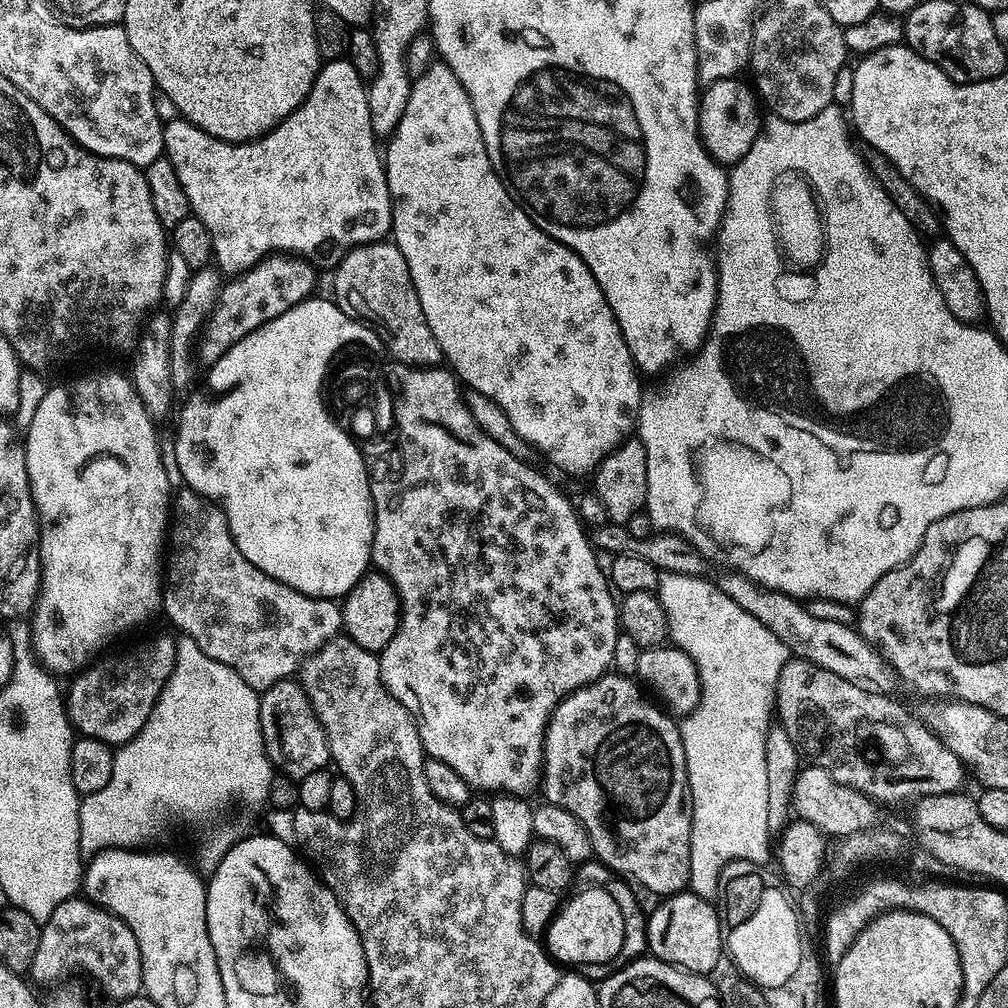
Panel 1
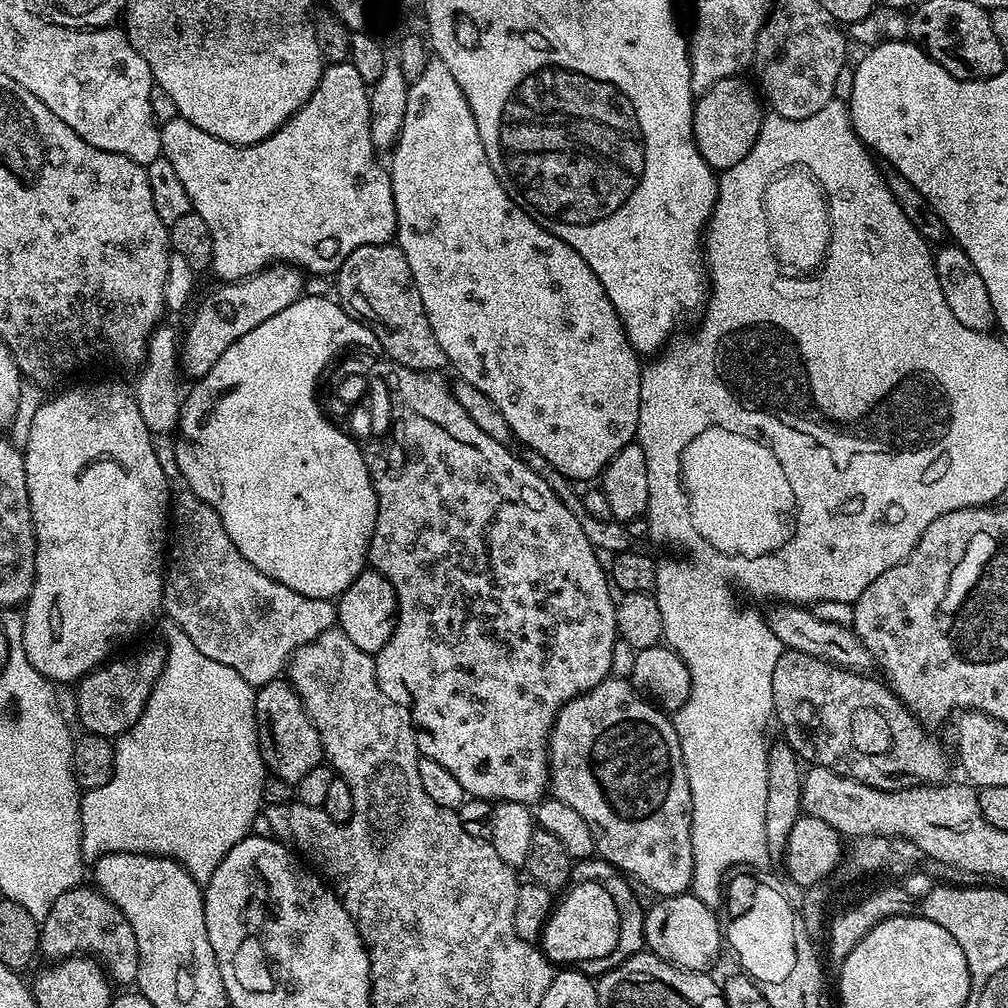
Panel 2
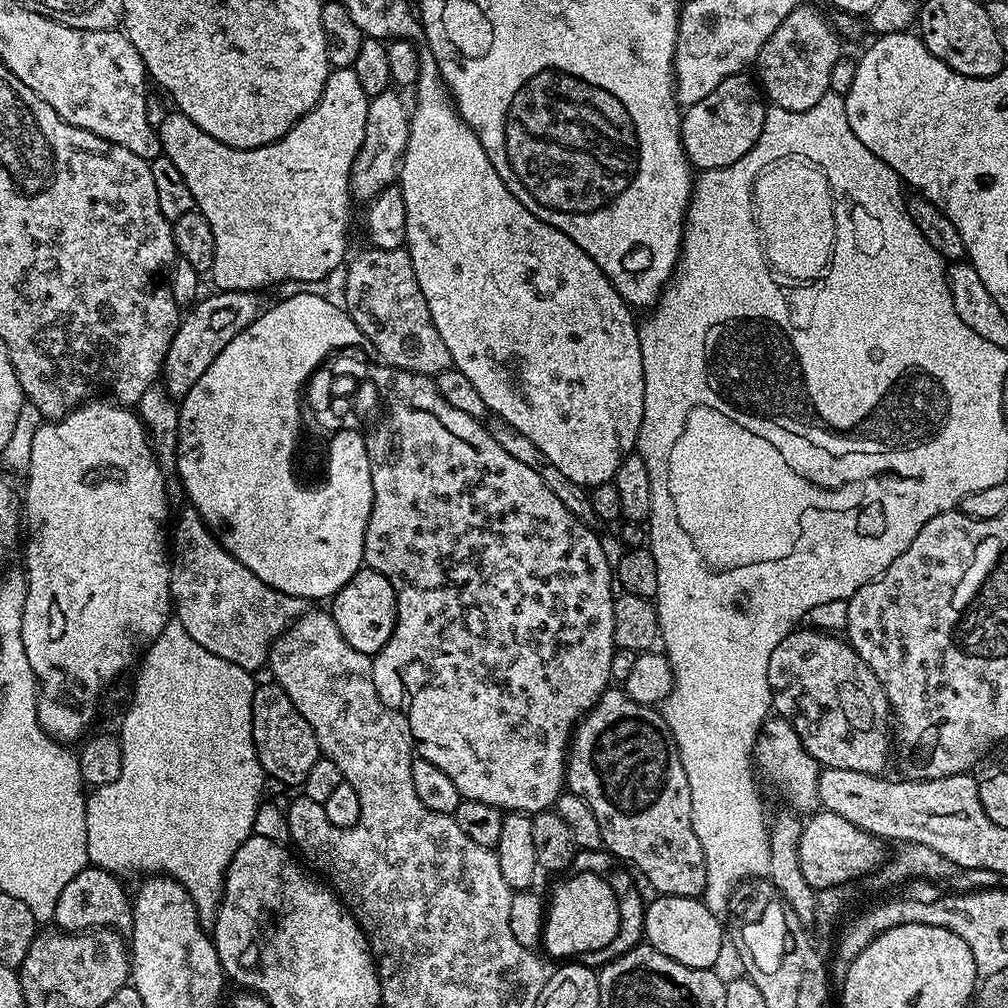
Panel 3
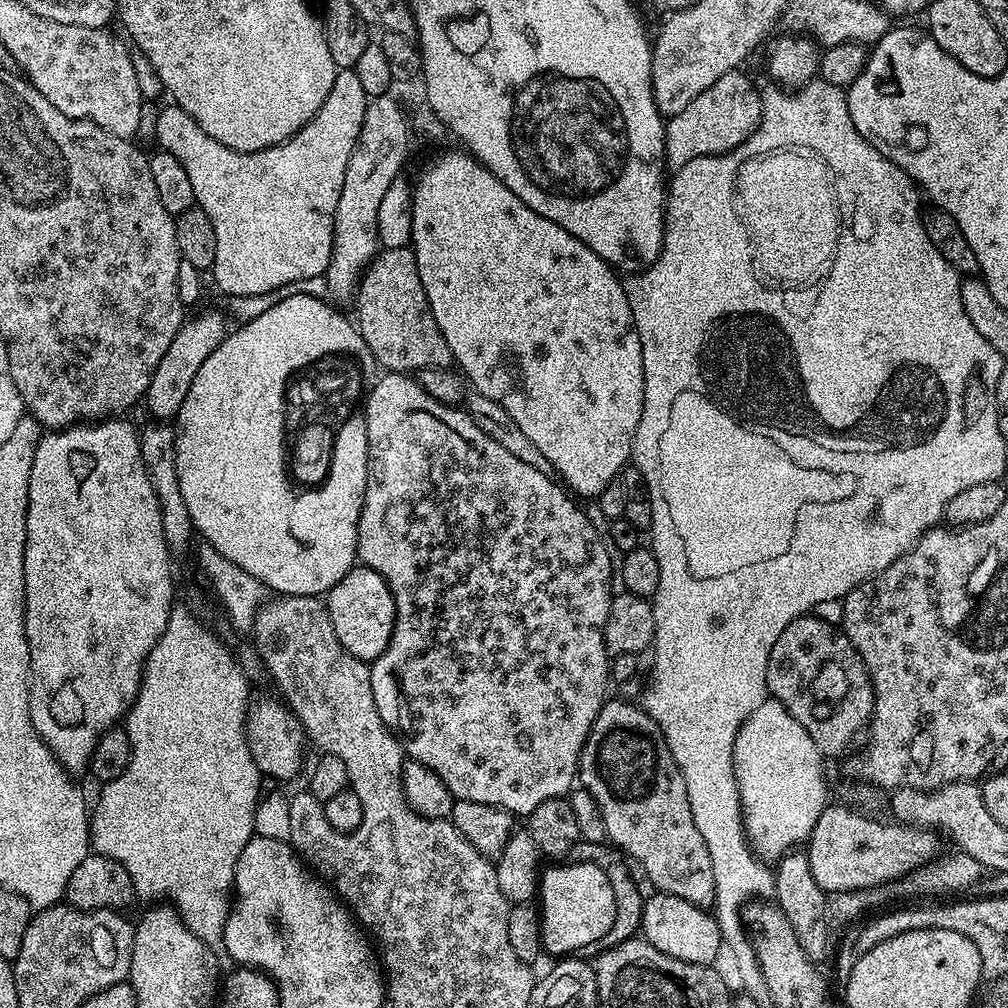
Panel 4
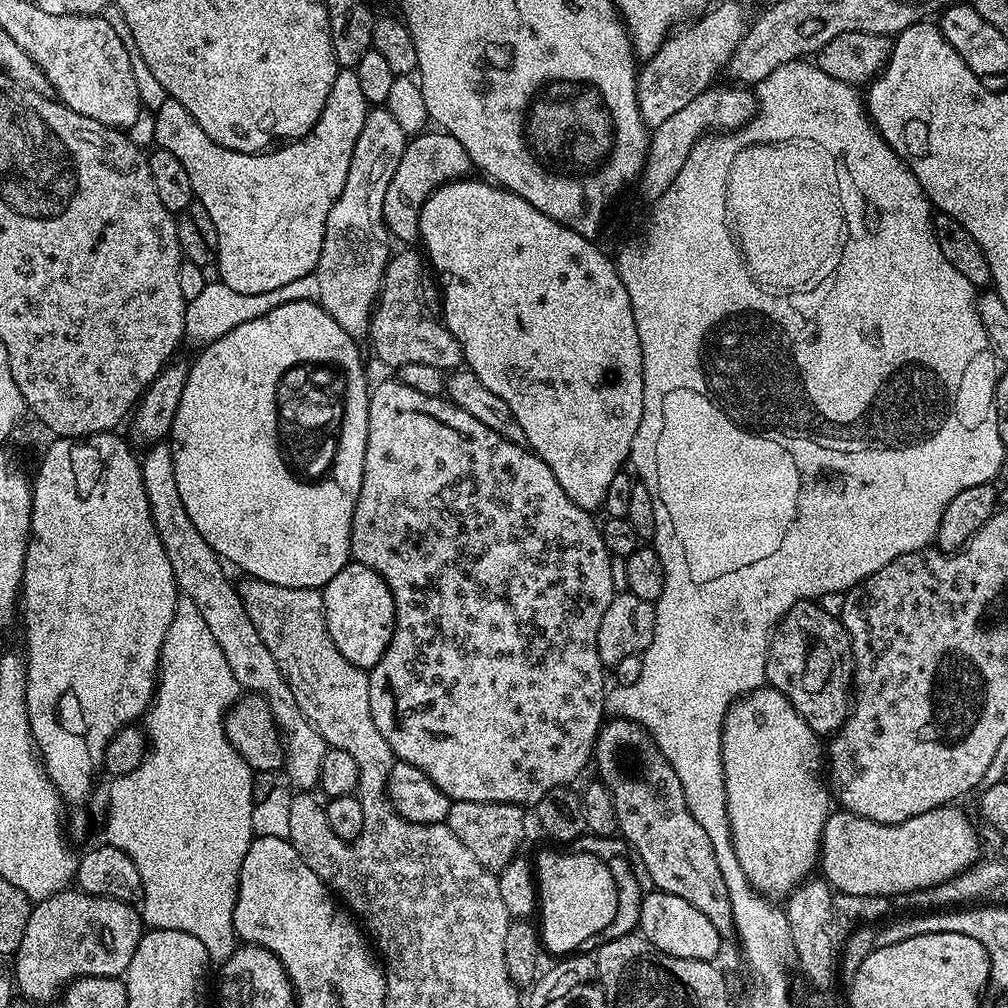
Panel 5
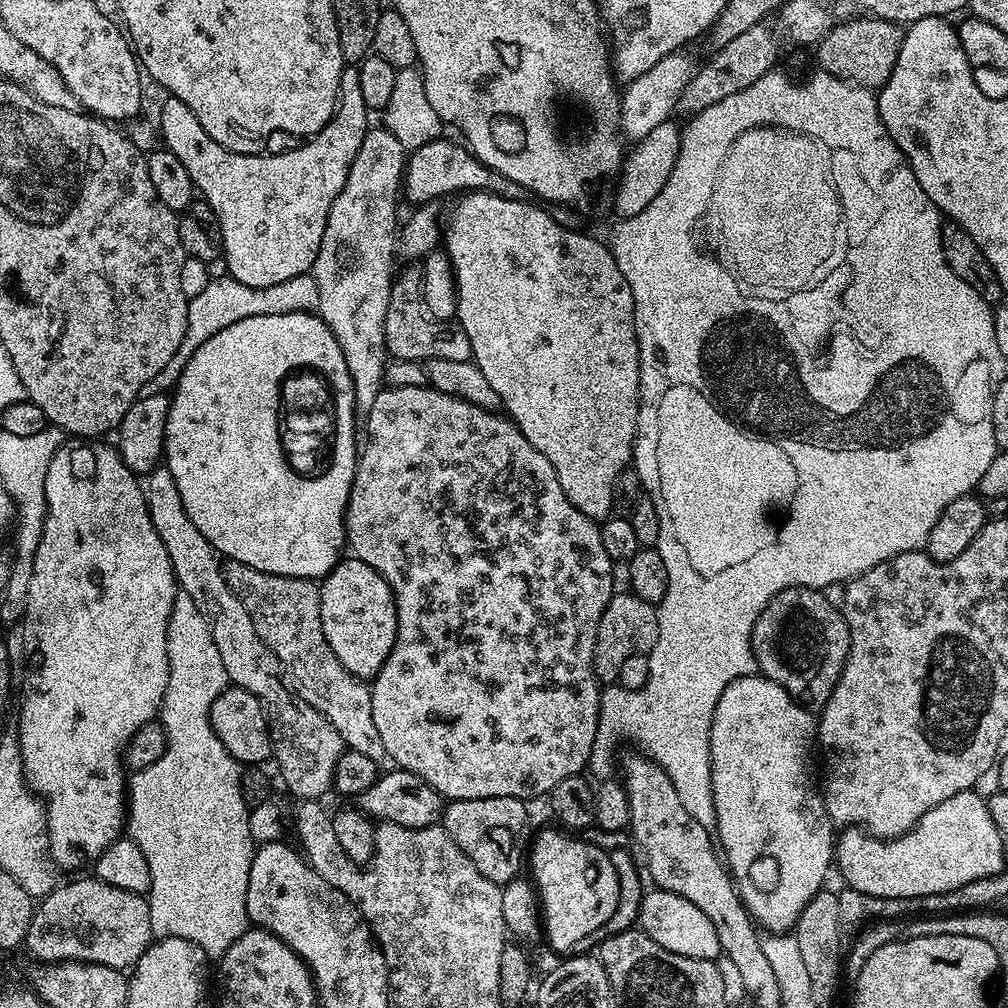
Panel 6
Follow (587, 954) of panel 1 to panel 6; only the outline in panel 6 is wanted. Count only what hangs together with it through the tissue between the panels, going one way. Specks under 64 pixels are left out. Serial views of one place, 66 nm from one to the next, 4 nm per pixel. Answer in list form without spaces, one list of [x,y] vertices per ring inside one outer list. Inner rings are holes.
[[[552,827],[552,828],[546,829],[545,832],[542,833],[541,836],[537,838],[537,840],[535,837],[535,839],[533,839],[531,841],[530,860],[531,860],[531,856],[532,856],[532,873],[530,873],[530,876],[531,876],[531,879],[534,881],[535,887],[538,889],[538,899],[542,905],[542,924],[543,924],[543,927],[546,929],[546,940],[547,940],[547,936],[548,936],[548,940],[550,943],[552,943],[552,948],[554,951],[556,951],[556,952],[564,952],[565,951],[564,953],[567,953],[569,950],[572,950],[572,949],[567,950],[567,948],[572,948],[575,946],[575,944],[577,944],[577,946],[583,945],[584,939],[586,938],[586,934],[594,934],[594,930],[598,930],[610,918],[610,914],[614,914],[614,910],[618,906],[618,894],[620,893],[620,891],[618,890],[618,874],[614,874],[614,862],[610,862],[610,858],[608,857],[608,852],[605,851],[605,849],[603,849],[603,850],[600,849],[599,846],[596,844],[583,844],[582,841],[575,840],[575,838],[572,837],[575,835],[569,834],[567,831],[564,831],[564,830],[557,830],[555,827]]]

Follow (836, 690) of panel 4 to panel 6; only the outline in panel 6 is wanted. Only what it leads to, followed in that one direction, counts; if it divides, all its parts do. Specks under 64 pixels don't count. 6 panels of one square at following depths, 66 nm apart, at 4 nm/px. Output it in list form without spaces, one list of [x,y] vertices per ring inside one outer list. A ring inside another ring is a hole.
[[[815,588],[782,590],[762,610],[752,634],[757,669],[767,680],[778,682],[799,704],[812,710],[823,709],[832,697],[851,641],[843,611],[830,606]]]

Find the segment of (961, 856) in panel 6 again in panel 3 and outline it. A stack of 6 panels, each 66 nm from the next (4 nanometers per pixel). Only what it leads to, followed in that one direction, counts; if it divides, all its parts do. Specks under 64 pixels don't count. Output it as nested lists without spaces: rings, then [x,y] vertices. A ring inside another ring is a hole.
[[[816,810],[803,821],[798,842],[798,862],[806,882],[817,890],[848,884],[859,876],[875,873],[886,859],[886,844],[879,836],[870,834],[854,822],[846,822],[840,814]]]

